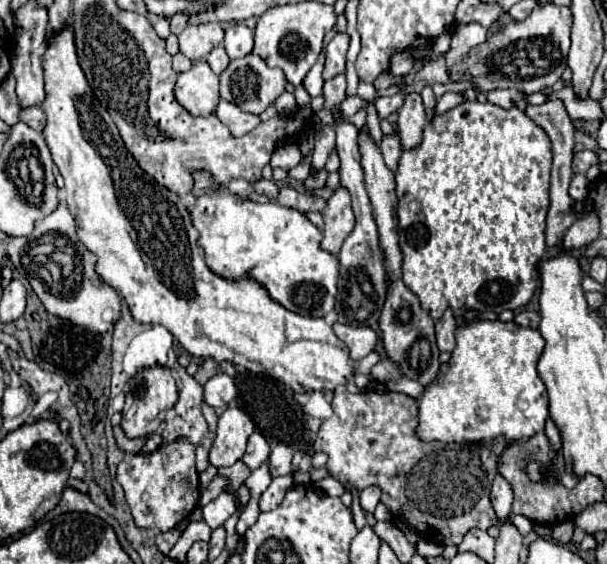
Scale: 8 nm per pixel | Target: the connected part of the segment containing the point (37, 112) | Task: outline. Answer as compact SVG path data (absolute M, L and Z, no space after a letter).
M27 107L27 109L19 109L19 121L27 123L31 129L41 131L43 123L45 123L45 115L41 111L41 107Z

